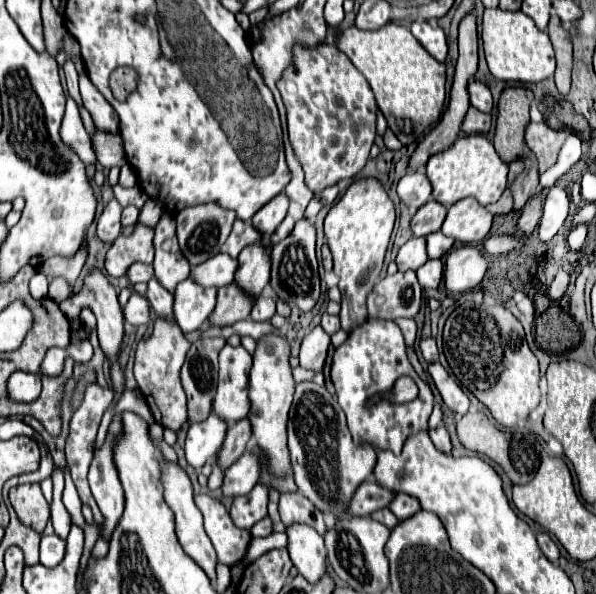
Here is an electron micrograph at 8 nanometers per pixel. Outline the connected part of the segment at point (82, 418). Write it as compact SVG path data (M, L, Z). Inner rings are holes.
M87 385L85 387L85 397L79 405L79 409L73 413L71 421L69 421L69 437L65 444L65 456L67 465L71 469L71 477L73 477L73 483L77 487L77 493L81 497L81 501L85 505L91 507L93 511L93 517L95 517L95 523L101 523L103 517L97 509L97 503L89 491L89 483L87 483L87 471L89 471L89 465L91 465L91 459L93 459L93 445L95 445L95 435L97 435L97 427L101 423L101 417L103 413L107 411L107 407L111 405L113 401L113 391L109 387L101 387L101 385Z

